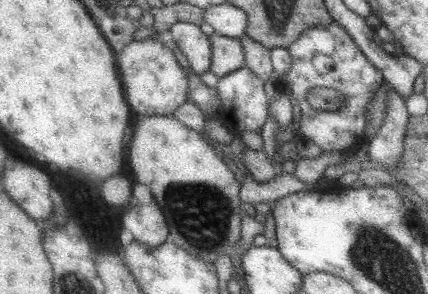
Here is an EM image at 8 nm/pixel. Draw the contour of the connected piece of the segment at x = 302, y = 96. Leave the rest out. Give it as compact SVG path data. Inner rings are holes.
M338 22L325 26L312 26L300 34L298 40L289 45L291 67L282 76L287 81L289 93L300 105L302 117L300 128L296 126L296 141L307 139L318 145L319 151L344 151L366 143L365 132L369 125L368 105L374 100L378 89L385 83L383 74L363 55L354 38ZM315 87L332 88L340 92L346 105L335 111L313 109L306 94Z

